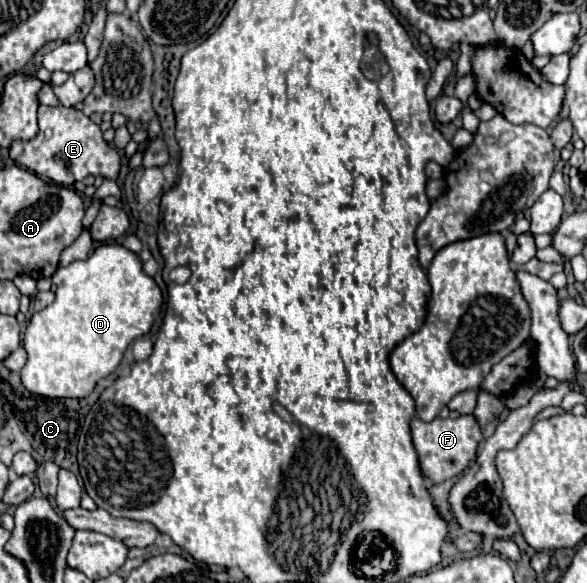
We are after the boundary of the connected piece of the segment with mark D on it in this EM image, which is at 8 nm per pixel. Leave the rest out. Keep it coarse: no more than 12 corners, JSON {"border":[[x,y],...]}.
{"border":[[120,244],[54,272],[24,388],[86,398],[162,292]]}

